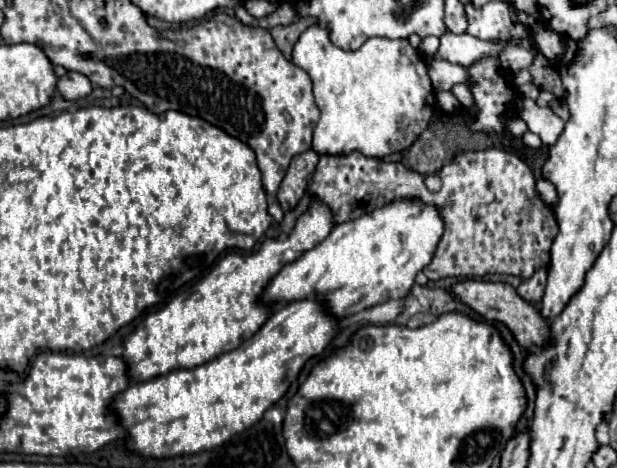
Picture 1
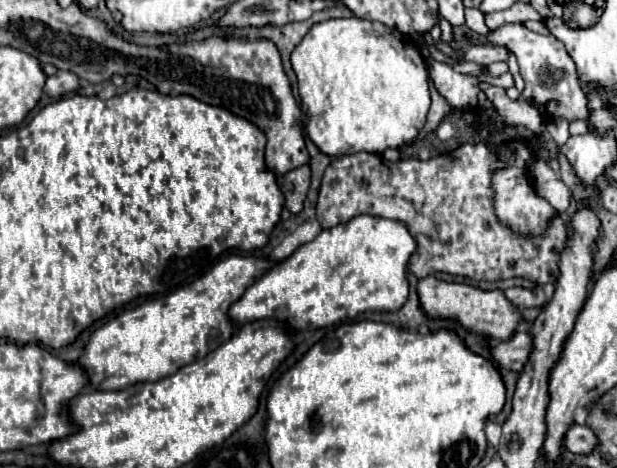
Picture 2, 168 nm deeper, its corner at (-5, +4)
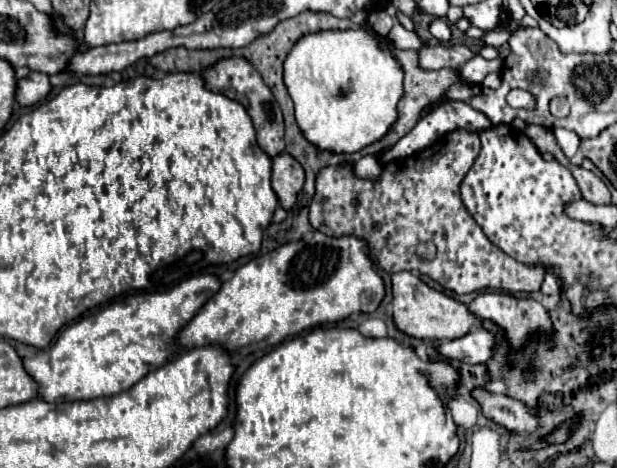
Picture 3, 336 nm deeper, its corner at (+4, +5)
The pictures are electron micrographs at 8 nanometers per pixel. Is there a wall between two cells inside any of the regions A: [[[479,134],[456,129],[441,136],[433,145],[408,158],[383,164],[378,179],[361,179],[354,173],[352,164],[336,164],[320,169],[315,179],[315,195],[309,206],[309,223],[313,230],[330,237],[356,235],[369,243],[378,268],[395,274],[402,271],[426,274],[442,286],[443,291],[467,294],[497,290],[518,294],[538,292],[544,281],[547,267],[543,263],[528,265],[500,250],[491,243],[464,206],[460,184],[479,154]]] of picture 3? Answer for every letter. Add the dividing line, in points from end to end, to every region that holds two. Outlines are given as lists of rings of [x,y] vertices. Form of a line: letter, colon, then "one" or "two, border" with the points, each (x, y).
A: one

